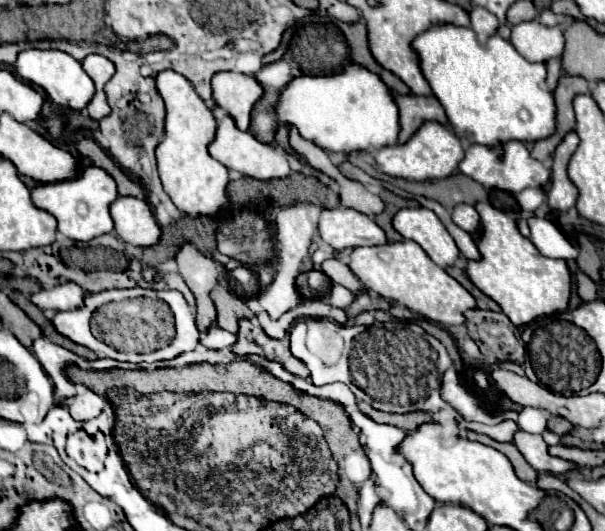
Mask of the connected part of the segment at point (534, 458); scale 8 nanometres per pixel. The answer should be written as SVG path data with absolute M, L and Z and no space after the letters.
M518 431L514 435L514 445L524 455L528 465L536 469L538 473L552 473L552 475L564 475L570 471L578 471L580 467L572 461L564 461L560 457L552 457L548 453L548 445L544 443L542 435Z

